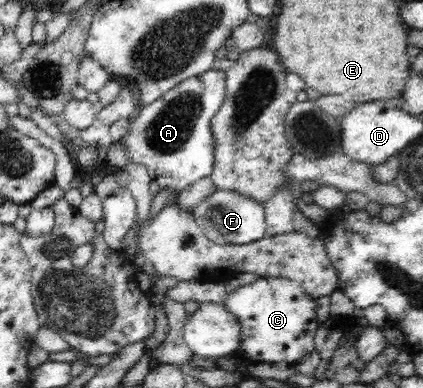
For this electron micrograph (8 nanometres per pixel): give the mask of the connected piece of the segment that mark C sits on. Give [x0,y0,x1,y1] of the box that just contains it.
[225,277,316,363]

